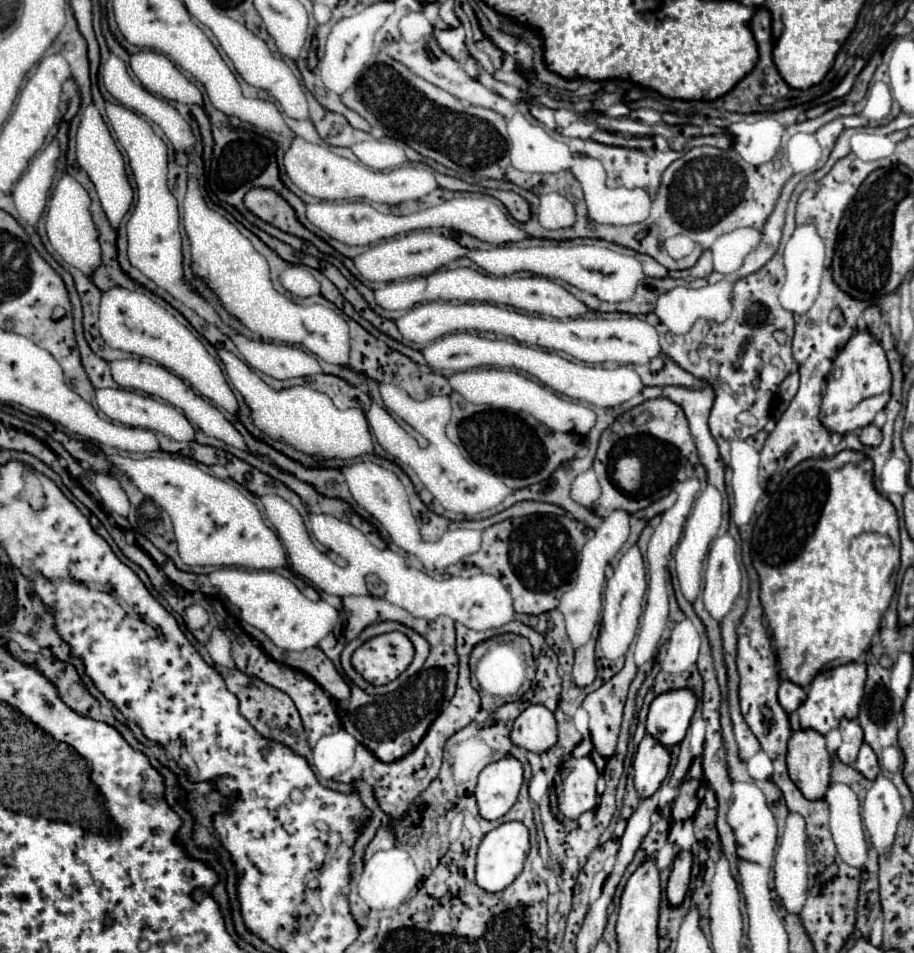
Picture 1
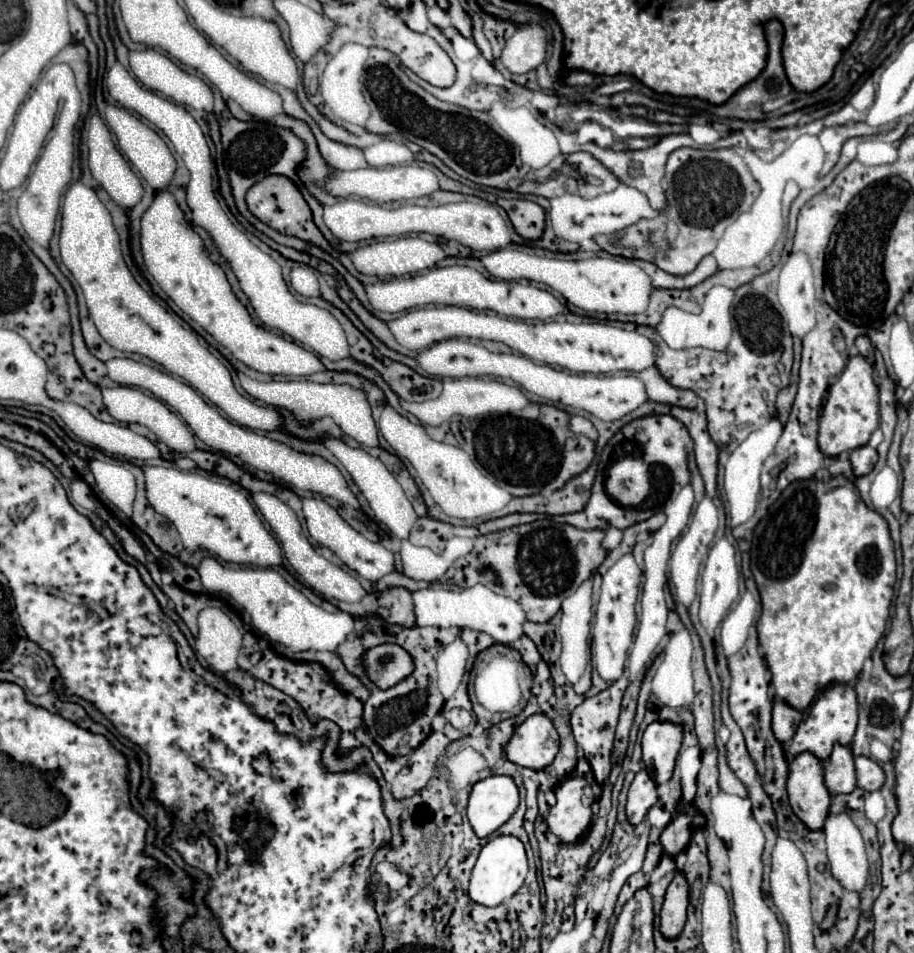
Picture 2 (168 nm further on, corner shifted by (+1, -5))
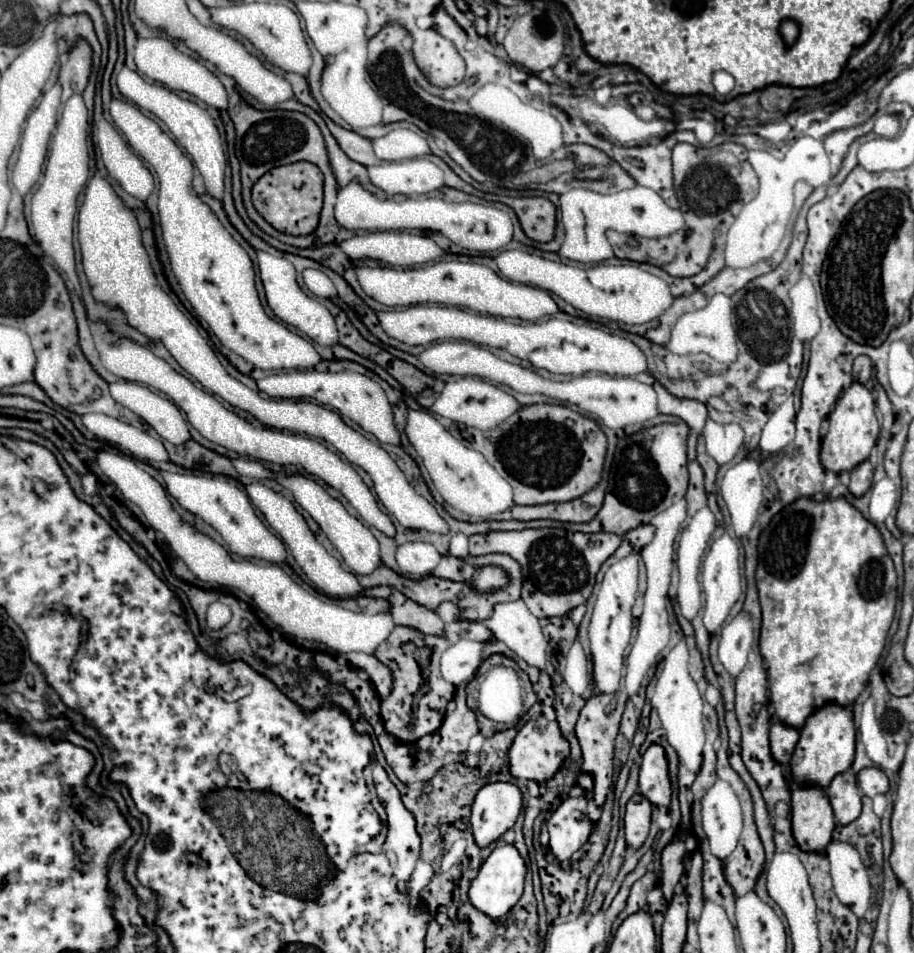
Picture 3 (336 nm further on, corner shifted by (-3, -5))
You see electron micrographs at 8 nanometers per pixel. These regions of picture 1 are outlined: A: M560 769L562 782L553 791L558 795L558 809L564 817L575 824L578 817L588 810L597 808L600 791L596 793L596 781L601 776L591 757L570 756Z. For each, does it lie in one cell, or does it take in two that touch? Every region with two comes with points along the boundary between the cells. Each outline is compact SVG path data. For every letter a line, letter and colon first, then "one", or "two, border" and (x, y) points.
A: one

